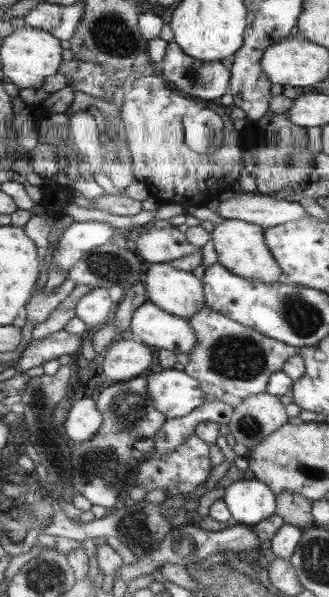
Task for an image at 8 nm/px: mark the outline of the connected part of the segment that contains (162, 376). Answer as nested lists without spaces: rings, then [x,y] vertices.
[[[175,368],[149,372],[146,375],[146,388],[152,405],[165,419],[183,417],[204,402],[197,381]]]

